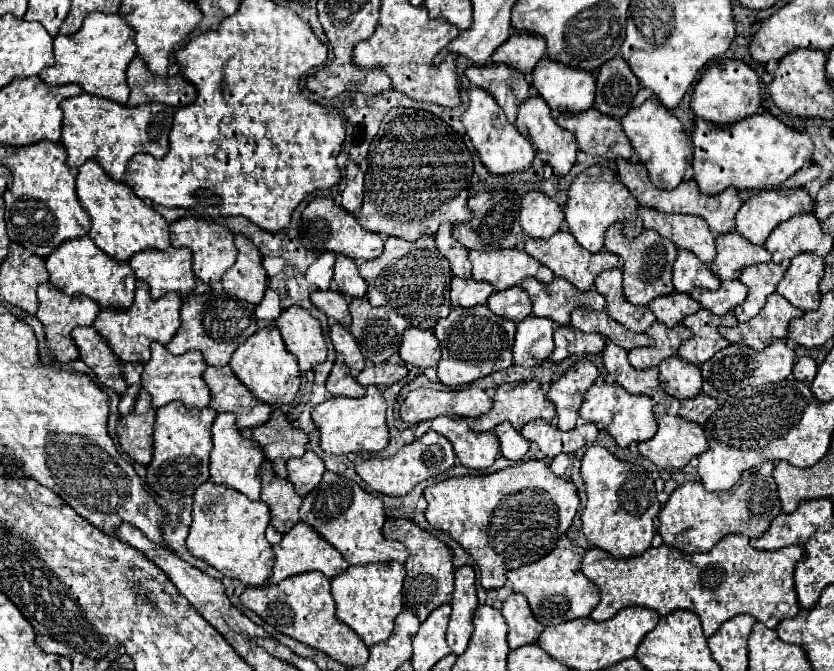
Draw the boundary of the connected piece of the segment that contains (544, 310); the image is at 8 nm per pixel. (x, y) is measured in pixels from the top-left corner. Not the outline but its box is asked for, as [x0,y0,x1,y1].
[521,278,605,326]

